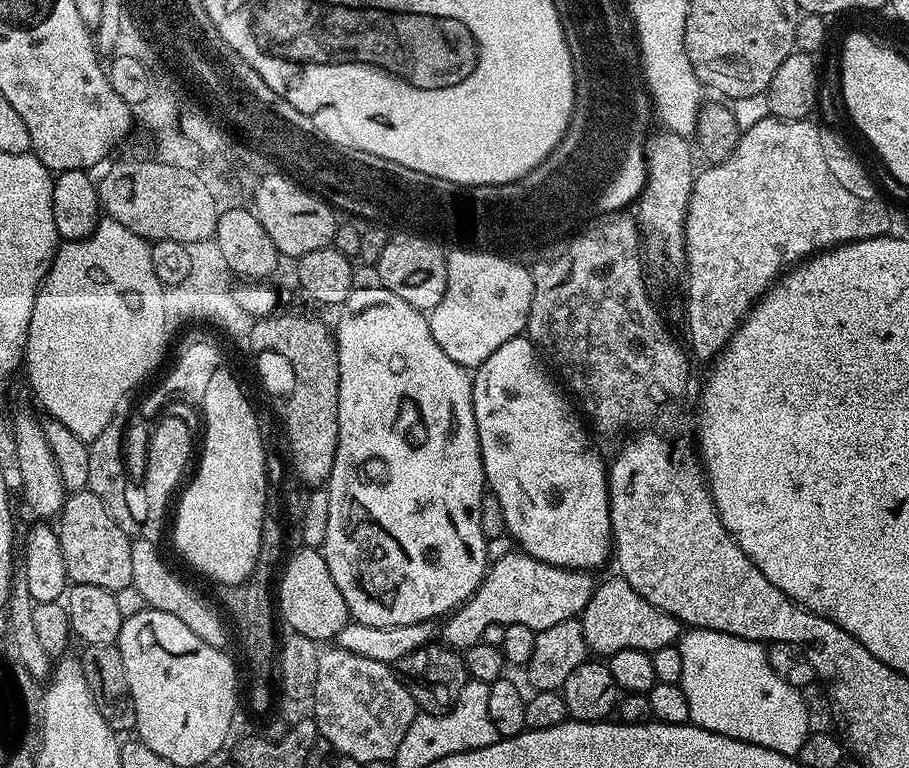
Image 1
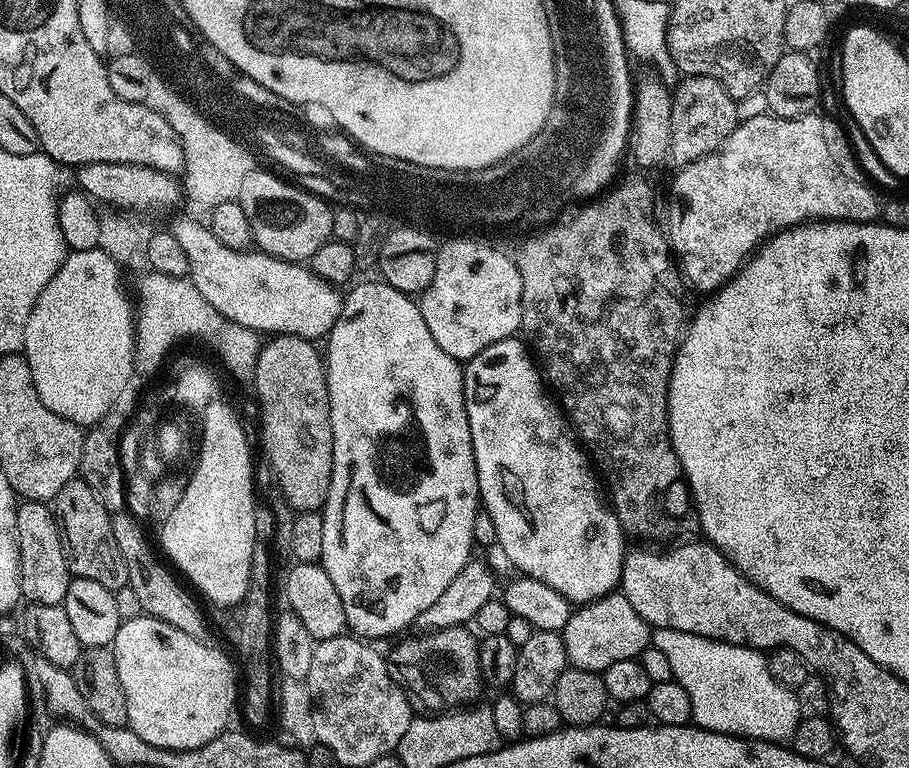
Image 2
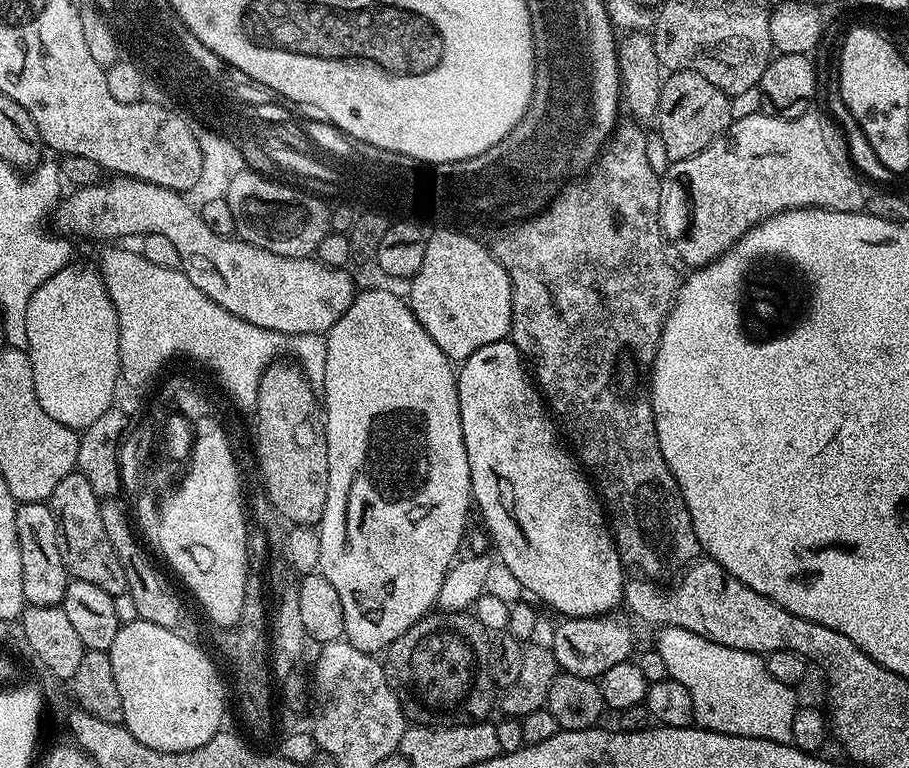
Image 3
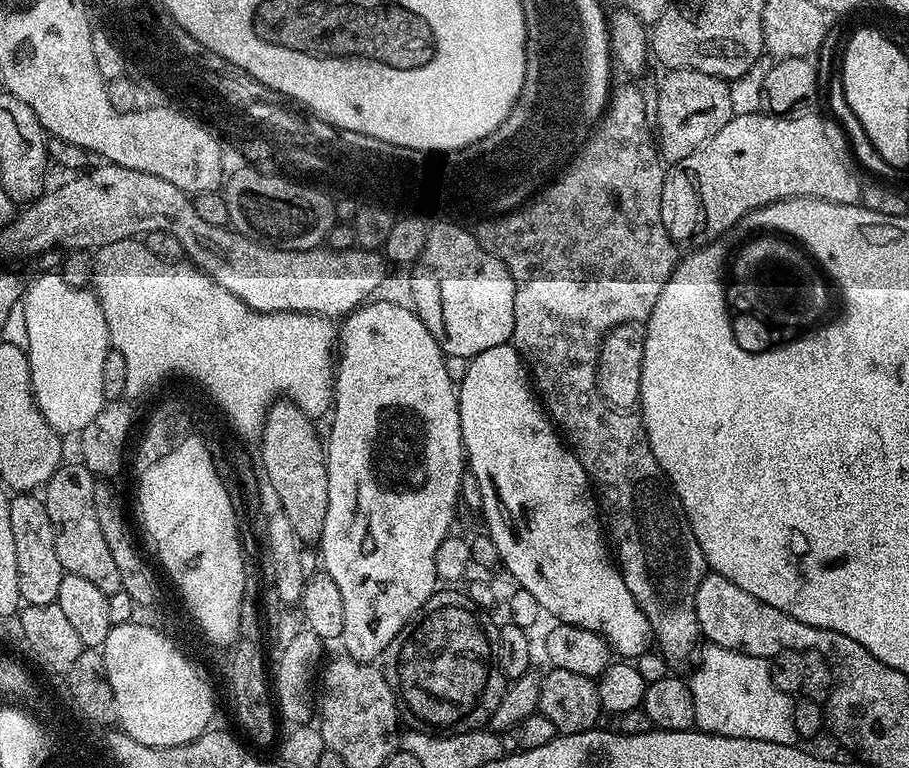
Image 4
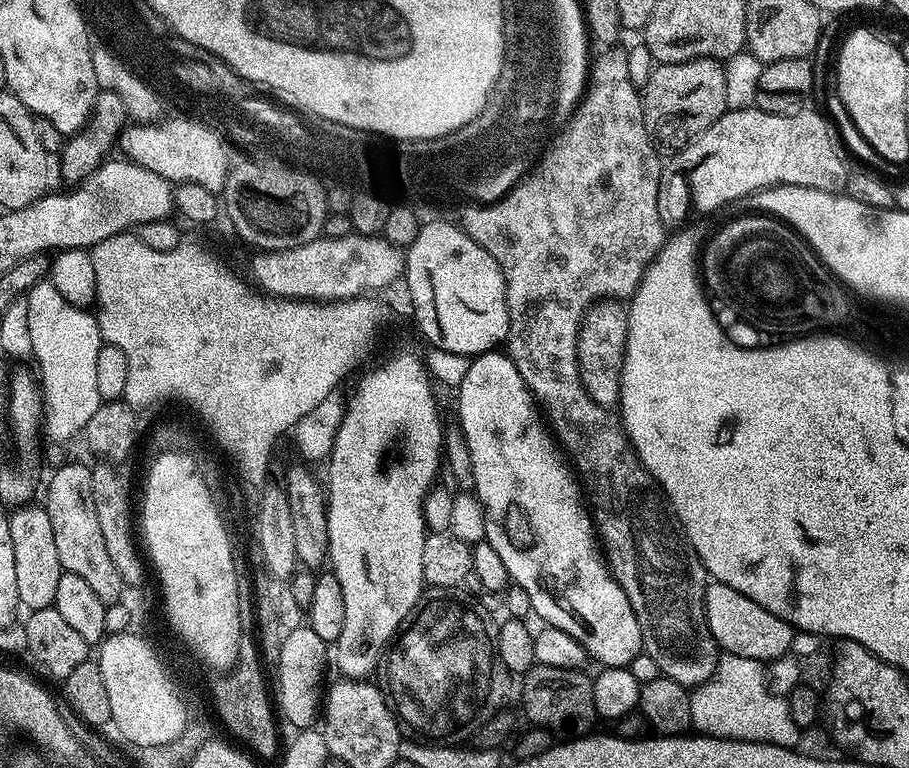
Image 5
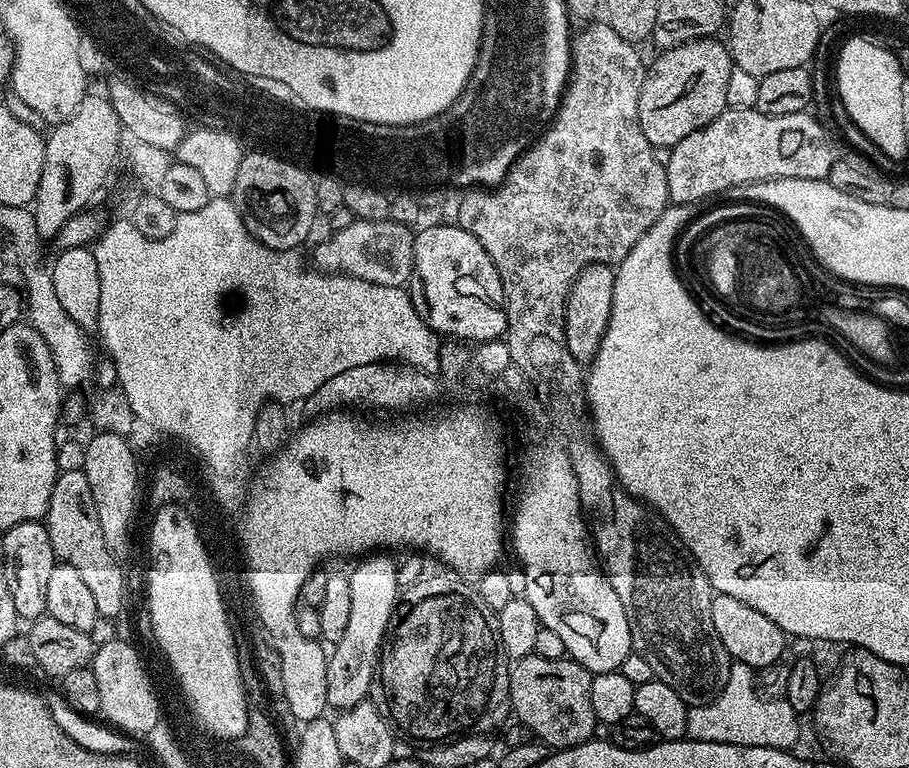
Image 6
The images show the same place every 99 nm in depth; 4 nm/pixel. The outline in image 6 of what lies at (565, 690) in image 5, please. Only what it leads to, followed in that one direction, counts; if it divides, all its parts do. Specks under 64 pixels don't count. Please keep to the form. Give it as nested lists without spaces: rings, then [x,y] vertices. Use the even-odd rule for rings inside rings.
[[[535,654],[515,661],[511,665],[511,670],[511,711],[519,723],[525,724],[532,731],[535,739],[541,740],[552,750],[573,748],[593,739],[594,726],[597,720],[594,714],[594,705],[590,703],[590,686],[592,685],[593,673],[571,658],[555,660],[554,658],[542,658]]]

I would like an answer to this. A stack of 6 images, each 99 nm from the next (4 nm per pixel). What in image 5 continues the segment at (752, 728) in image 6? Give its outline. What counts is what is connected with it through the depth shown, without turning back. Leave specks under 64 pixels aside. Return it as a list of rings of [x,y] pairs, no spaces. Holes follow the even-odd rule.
[[[738,654],[721,655],[716,673],[690,695],[690,714],[692,728],[697,733],[722,738],[723,740],[741,740],[742,742],[758,742],[773,744],[783,748],[795,749],[802,736],[801,728],[790,718],[790,706],[787,699],[775,696],[768,688],[766,668],[754,658],[738,658]]]

